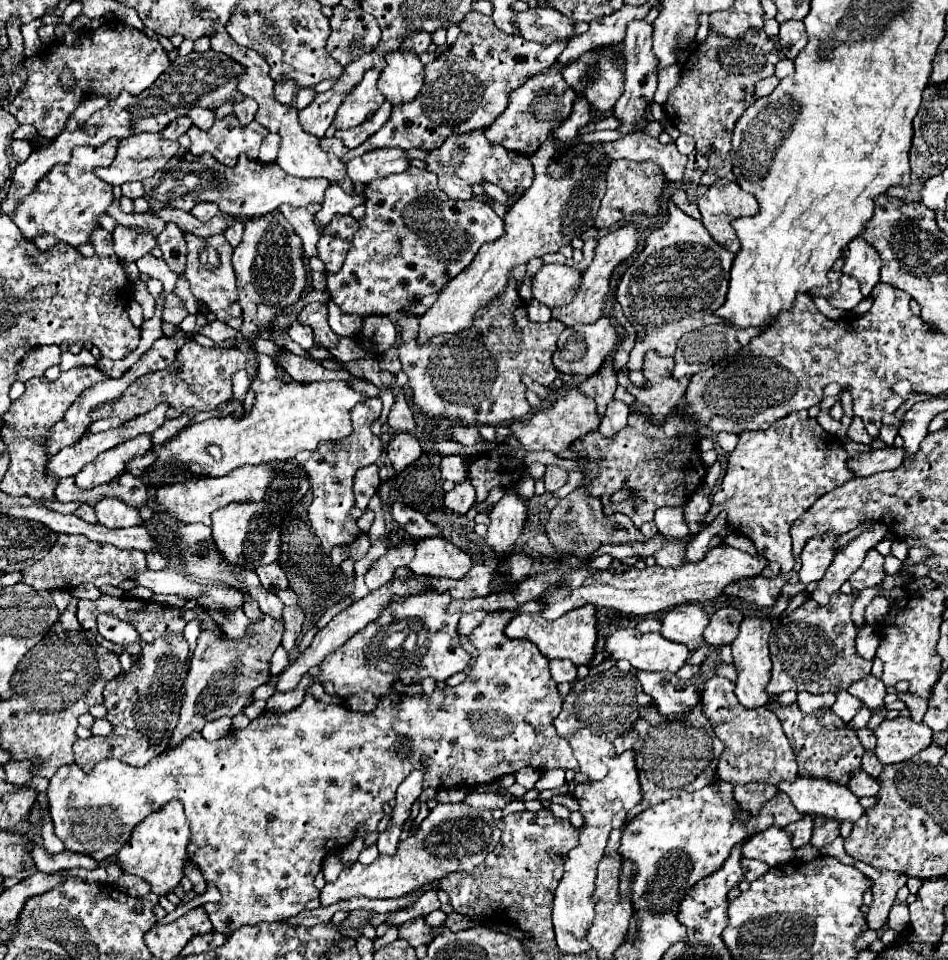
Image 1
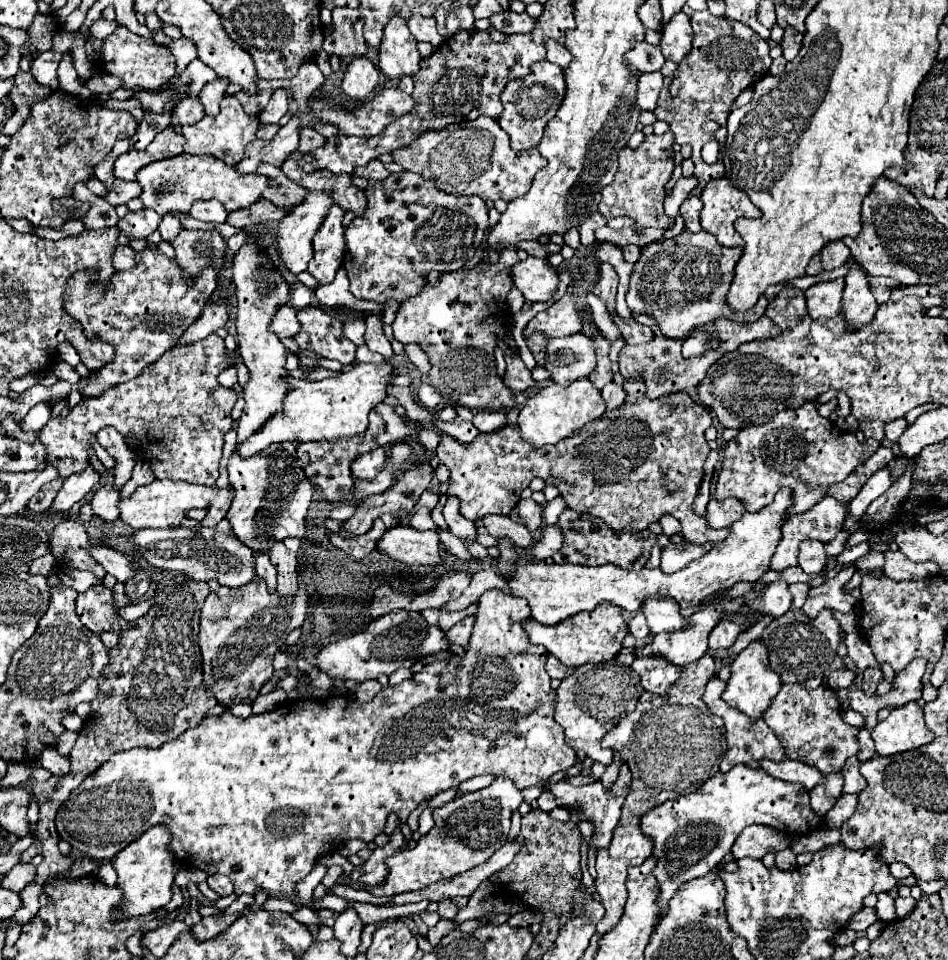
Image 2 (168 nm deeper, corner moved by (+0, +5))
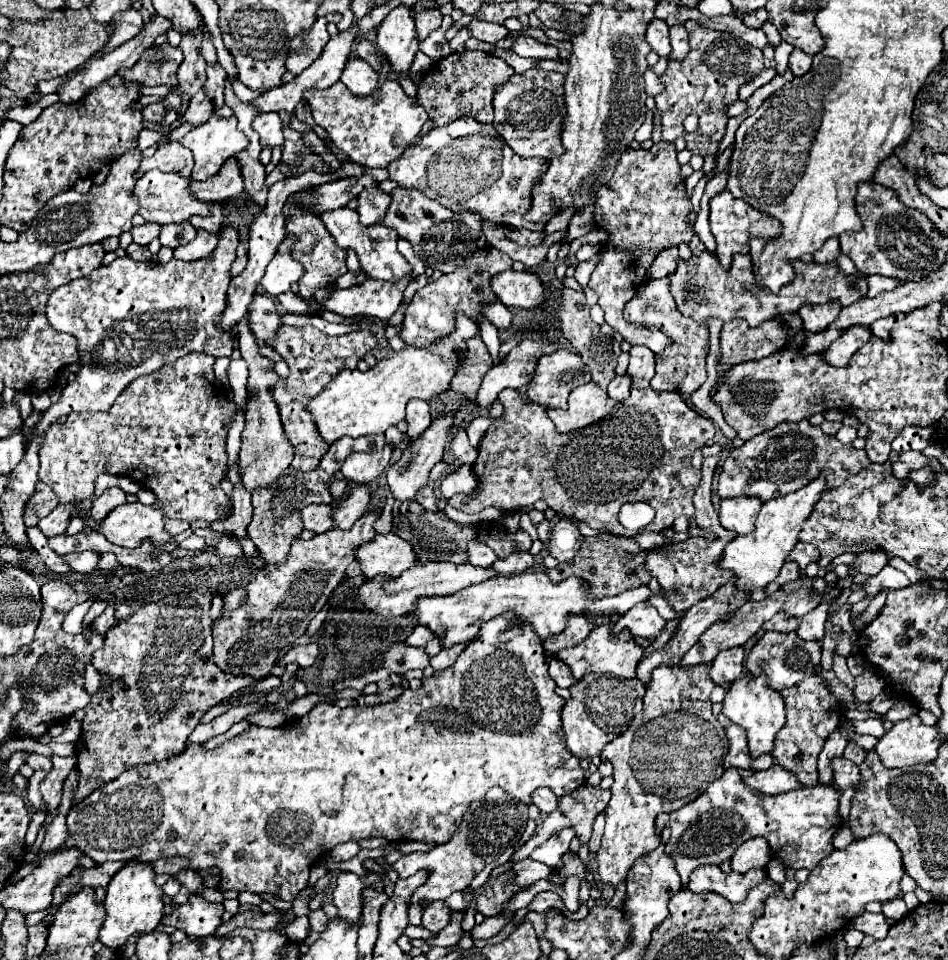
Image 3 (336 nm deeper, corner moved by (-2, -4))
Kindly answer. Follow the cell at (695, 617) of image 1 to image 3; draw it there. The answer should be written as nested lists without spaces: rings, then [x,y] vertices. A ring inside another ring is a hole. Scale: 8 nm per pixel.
[[[641,602],[633,606],[631,612],[615,620],[613,632],[621,632],[623,628],[629,628],[633,636],[643,636],[653,640],[663,632],[665,626],[667,626],[667,620],[659,616],[657,608],[651,602]]]

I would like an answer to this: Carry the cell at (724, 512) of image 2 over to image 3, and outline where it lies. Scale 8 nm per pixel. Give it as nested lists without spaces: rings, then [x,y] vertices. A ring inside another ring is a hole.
[[[739,496],[733,500],[721,500],[719,504],[721,526],[737,534],[749,534],[753,530],[759,508],[761,508],[759,498]]]

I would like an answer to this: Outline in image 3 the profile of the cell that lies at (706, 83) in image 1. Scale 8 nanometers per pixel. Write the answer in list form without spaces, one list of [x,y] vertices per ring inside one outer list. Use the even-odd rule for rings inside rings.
[[[687,20],[685,28],[689,32],[689,44],[691,50],[685,56],[683,62],[669,62],[665,74],[661,76],[661,82],[665,84],[663,94],[655,98],[657,110],[661,112],[661,134],[663,140],[677,140],[683,138],[687,142],[687,148],[693,154],[699,156],[717,156],[721,140],[725,136],[727,128],[727,106],[737,100],[739,88],[747,82],[751,82],[755,76],[763,70],[763,52],[751,44],[747,44],[741,38],[731,36],[729,32],[717,32],[701,26],[695,20]],[[689,114],[699,116],[697,134],[709,134],[713,138],[713,144],[707,150],[701,150],[695,146],[695,132],[689,134],[683,128],[683,120]]]

